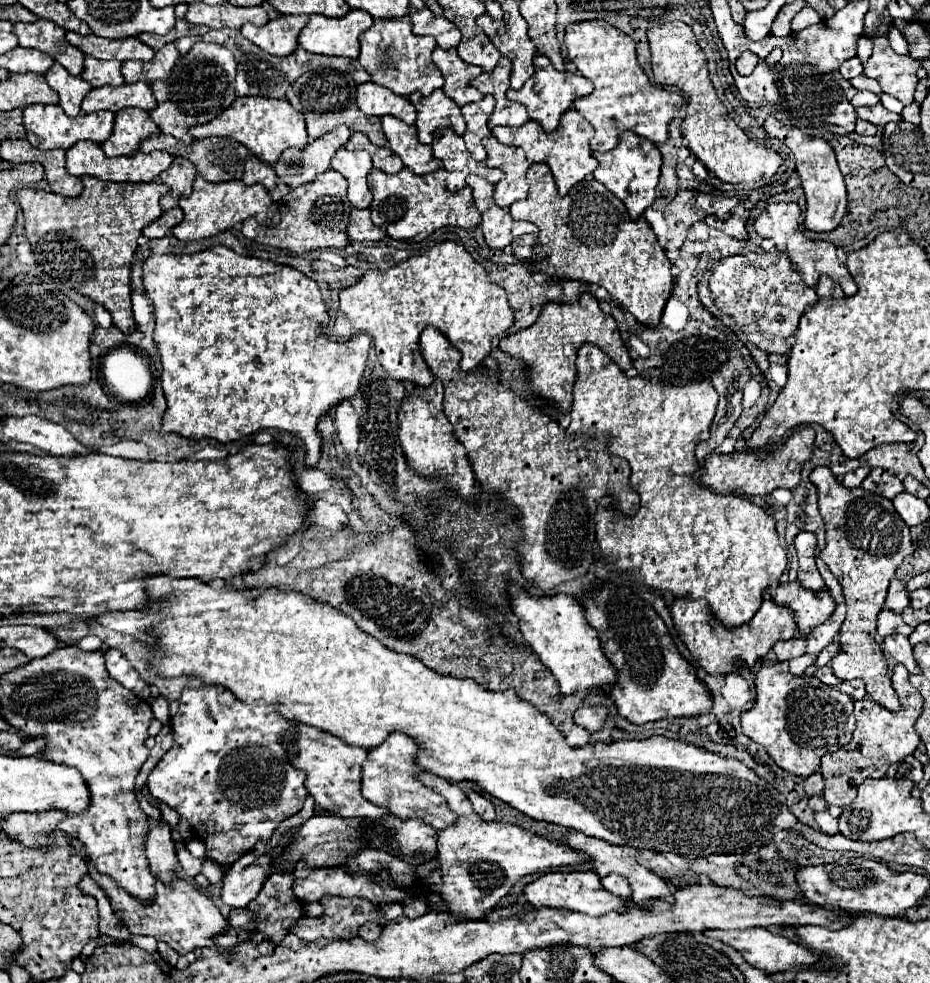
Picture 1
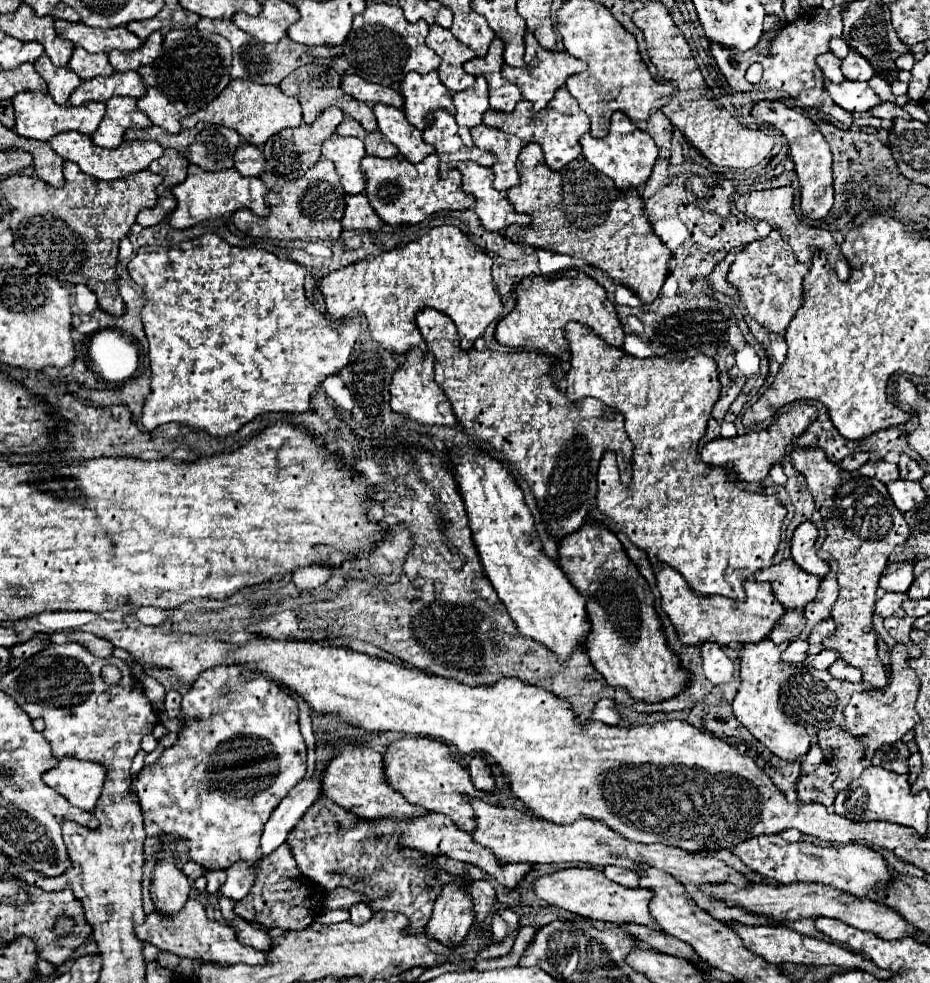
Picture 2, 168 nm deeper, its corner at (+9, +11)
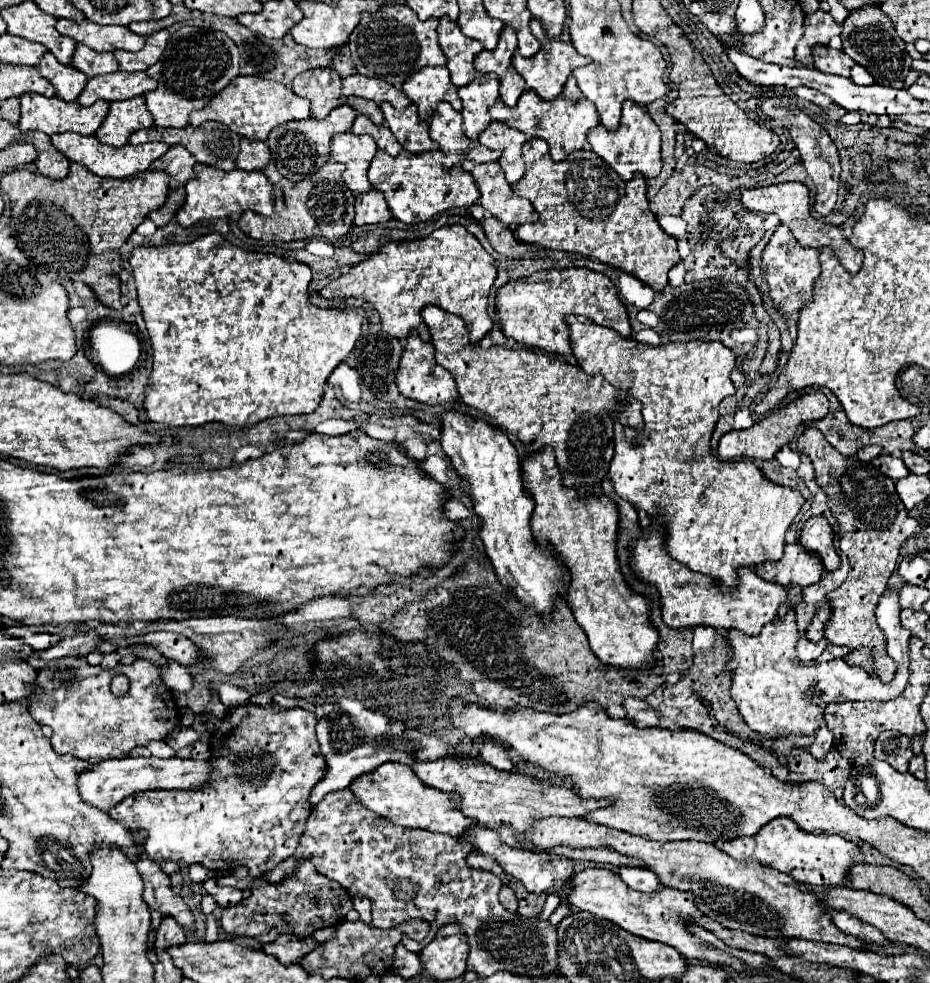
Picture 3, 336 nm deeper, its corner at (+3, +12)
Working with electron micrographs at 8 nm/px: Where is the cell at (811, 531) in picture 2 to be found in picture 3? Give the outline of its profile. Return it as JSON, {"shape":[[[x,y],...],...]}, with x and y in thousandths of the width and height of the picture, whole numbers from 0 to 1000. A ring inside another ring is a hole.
{"shape":[[[871,526],[862,536],[858,552],[867,561],[880,565],[888,581],[903,577],[903,565],[897,558],[897,540],[886,526]]]}

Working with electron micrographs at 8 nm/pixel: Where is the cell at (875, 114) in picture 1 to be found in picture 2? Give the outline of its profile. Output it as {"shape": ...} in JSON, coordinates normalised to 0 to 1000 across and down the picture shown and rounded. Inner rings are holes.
{"shape":[[[951,104],[951,106],[946,106],[946,110],[940,110],[935,116],[938,116],[938,118],[942,118],[942,120],[946,120],[946,122],[978,120],[978,116],[976,116],[972,110],[963,108],[963,106],[957,106],[957,104]]]}

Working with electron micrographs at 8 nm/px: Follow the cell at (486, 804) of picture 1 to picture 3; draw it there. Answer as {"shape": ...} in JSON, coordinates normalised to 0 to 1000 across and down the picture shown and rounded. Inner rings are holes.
{"shape":[[[523,756],[516,762],[515,770],[523,774],[525,778],[529,778],[529,780],[533,780],[538,784],[551,784],[551,774],[546,770],[545,763],[535,756]]]}

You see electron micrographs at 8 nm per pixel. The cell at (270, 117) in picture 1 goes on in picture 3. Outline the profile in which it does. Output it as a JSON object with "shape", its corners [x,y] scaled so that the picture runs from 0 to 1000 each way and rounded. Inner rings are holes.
{"shape":[[[256,76],[256,80],[252,80],[252,84],[243,89],[243,93],[237,93],[217,113],[209,113],[204,117],[204,127],[217,127],[219,123],[237,123],[260,139],[284,143],[295,129],[331,119],[333,119],[333,105],[320,99],[308,86],[280,78]]]}

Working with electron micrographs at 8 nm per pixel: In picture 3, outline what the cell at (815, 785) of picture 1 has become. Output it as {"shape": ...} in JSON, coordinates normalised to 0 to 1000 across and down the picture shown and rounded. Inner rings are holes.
{"shape":[[[882,740],[875,748],[875,756],[871,758],[871,768],[875,768],[875,772],[886,772],[888,766],[895,762],[895,746],[888,740]]]}

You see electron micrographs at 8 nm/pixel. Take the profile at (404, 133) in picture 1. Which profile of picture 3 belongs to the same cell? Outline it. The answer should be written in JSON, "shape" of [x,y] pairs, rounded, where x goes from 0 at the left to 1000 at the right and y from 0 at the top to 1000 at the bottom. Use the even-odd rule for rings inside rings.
{"shape":[[[419,105],[409,107],[417,131],[428,141],[428,145],[441,156],[471,154],[473,150],[462,141],[460,127],[449,121],[449,111],[441,105],[434,113],[426,113]]]}

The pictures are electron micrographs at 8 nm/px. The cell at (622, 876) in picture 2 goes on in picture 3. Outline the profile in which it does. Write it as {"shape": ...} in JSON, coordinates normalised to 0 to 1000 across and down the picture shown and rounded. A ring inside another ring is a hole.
{"shape":[[[669,882],[665,886],[665,890],[675,902],[680,902],[684,906],[705,906],[705,904],[710,904],[708,892],[697,882]]]}

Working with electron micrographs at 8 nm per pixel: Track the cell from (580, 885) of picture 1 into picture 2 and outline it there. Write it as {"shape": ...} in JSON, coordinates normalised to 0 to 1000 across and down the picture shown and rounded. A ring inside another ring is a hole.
{"shape":[[[609,883],[609,885],[596,887],[596,889],[583,891],[574,899],[574,907],[578,914],[587,916],[589,920],[611,926],[615,930],[622,930],[626,934],[660,938],[660,940],[692,940],[701,946],[712,948],[710,940],[705,940],[705,936],[697,928],[697,920],[703,909],[701,905],[665,901],[662,897],[654,895],[641,883]]]}

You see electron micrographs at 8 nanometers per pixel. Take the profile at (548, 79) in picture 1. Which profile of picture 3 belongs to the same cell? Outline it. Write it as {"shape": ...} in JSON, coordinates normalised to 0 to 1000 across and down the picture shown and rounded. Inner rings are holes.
{"shape":[[[572,19],[570,27],[572,27],[572,36],[581,42],[581,52],[578,52],[576,56],[568,58],[568,60],[561,58],[561,56],[553,56],[551,64],[553,64],[555,72],[563,78],[568,91],[576,93],[581,101],[591,103],[591,101],[598,101],[598,99],[602,97],[602,93],[604,93],[609,80],[615,76],[615,72],[617,72],[619,68],[632,66],[637,60],[634,60],[634,58],[626,58],[626,56],[622,56],[622,52],[619,52],[613,44],[606,44],[606,42],[602,42],[602,40],[589,40],[578,19]]]}

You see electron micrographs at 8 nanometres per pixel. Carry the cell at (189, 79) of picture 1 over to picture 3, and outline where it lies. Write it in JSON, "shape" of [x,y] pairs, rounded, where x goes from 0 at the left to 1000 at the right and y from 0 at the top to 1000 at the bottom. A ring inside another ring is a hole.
{"shape":[[[198,25],[183,38],[174,60],[161,66],[157,74],[170,84],[166,93],[155,97],[166,125],[170,129],[200,129],[206,113],[222,109],[230,97],[258,76],[256,48],[239,32]]]}

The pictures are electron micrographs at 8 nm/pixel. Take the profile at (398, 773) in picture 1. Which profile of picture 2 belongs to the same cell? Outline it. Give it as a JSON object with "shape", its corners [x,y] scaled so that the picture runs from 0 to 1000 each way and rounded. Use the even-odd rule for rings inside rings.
{"shape":[[[432,751],[417,759],[413,767],[415,791],[424,804],[428,804],[441,818],[449,818],[458,824],[480,828],[492,842],[508,846],[512,842],[510,822],[503,812],[525,812],[525,806],[510,802],[503,781],[484,767],[484,761],[462,751]]]}

